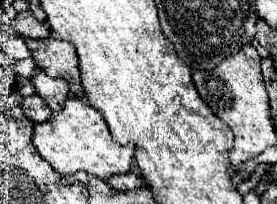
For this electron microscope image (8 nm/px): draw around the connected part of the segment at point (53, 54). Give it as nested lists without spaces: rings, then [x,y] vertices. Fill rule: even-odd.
[[[45,38],[45,40],[25,40],[27,48],[33,52],[35,64],[47,72],[51,78],[63,78],[71,84],[71,92],[79,98],[85,98],[81,92],[81,78],[79,78],[79,58],[73,44],[59,40],[59,38]]]

